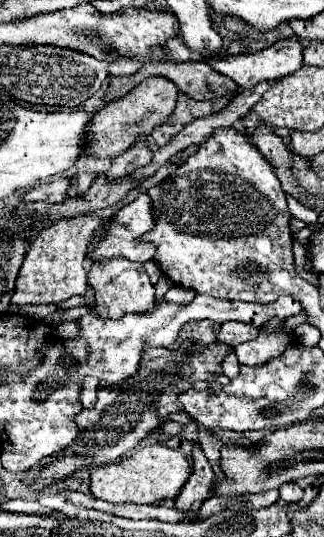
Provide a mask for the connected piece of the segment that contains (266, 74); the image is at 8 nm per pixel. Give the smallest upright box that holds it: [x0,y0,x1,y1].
[208,39,304,89]

